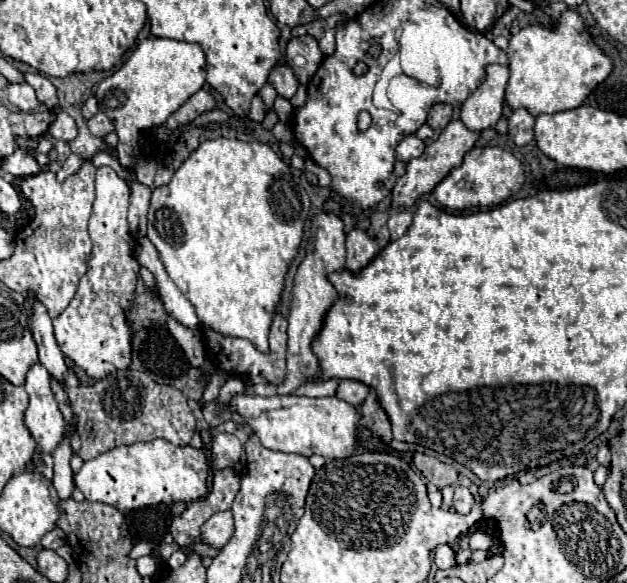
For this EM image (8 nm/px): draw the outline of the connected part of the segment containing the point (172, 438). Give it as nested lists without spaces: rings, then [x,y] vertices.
[[[132,368],[118,370],[106,380],[98,380],[94,386],[82,386],[74,372],[68,370],[68,398],[78,416],[78,432],[82,440],[80,456],[84,460],[96,458],[116,446],[128,446],[134,442],[148,442],[164,438],[170,444],[184,446],[196,432],[196,420],[188,408],[186,396],[164,384],[156,384],[148,374]]]

